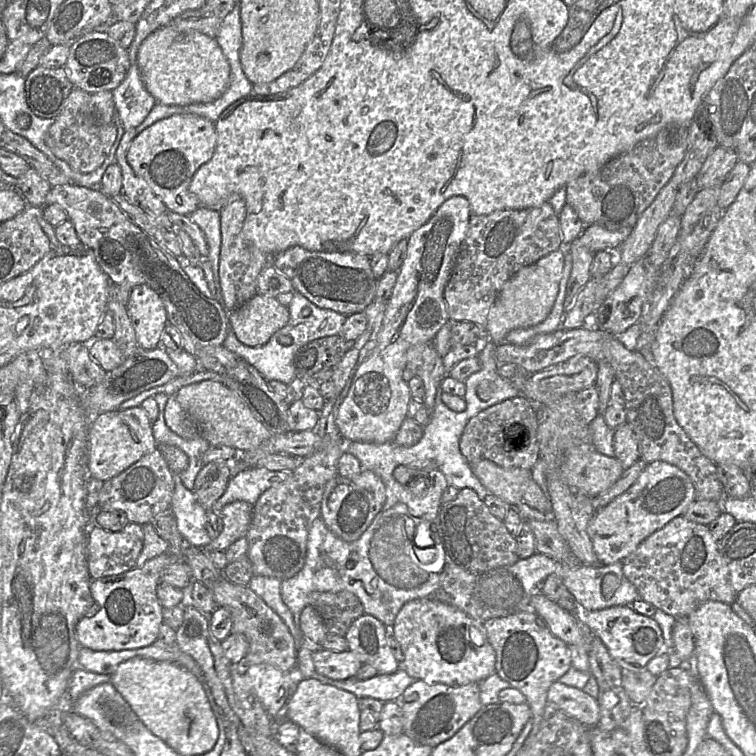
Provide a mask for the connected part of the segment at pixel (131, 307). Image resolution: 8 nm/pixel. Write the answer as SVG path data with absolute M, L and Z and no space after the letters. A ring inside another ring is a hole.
M148 285L132 288L127 311L140 349L156 349L161 333L168 323L166 309L159 295Z

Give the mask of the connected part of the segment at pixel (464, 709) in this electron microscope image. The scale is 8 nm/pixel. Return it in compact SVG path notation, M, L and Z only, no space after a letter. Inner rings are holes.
M415 680L394 702L402 711L403 734L418 744L432 748L453 737L483 707L479 683L448 686Z

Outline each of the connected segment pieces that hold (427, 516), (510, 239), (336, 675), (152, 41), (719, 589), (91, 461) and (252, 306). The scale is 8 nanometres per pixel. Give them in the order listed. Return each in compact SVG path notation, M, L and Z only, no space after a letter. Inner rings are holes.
M486 340L481 344L480 350L478 352L478 358L481 361L482 368L478 372L473 373L470 375L465 381L465 387L466 387L466 392L463 398L466 401L466 409L462 412L454 412L451 409L449 409L442 401L441 396L438 396L438 389L436 392L435 396L435 407L432 412L432 415L430 417L430 420L426 425L424 425L424 430L423 430L423 435L422 438L413 446L410 447L404 447L396 444L394 441L389 441L386 443L382 444L376 444L376 443L371 443L371 442L346 442L344 446L344 452L349 452L352 455L354 455L360 462L363 470L370 470L374 472L383 482L385 486L385 492L386 492L386 499L383 507L381 510L376 514L374 519L372 520L371 524L368 526L368 528L362 533L362 535L355 541L352 542L347 542L336 535L334 535L328 527L325 525L323 519L319 516L312 524L312 527L309 531L309 535L307 538L307 543L306 543L306 557L305 557L305 563L303 568L293 577L287 579L287 580L282 580L281 582L281 597L284 603L287 605L287 607L291 610L293 613L294 617L294 622L297 628L297 633L299 637L301 638L300 632L300 614L303 611L303 609L309 605L309 600L310 600L310 594L312 592L336 592L336 591L349 591L355 594L359 600L361 601L363 608L364 608L364 614L370 614L377 619L379 619L382 623L384 623L387 627L391 627L396 619L396 616L401 609L401 607L407 603L408 601L414 600L414 599L420 599L420 598L425 598L425 599L431 599L431 600L436 600L440 601L449 605L452 605L464 613L466 613L468 616L471 618L478 620L478 621L486 621L490 618L497 618L497 617L504 617L508 616L520 611L530 611L530 612L536 612L535 609L530 605L530 599L531 596L538 591L538 585L545 581L546 578L552 574L557 574L559 577L561 577L563 584L567 588L567 590L572 594L574 597L575 601L578 604L578 607L581 609L582 612L587 612L588 611L597 611L597 610L602 610L610 607L610 601L611 597L607 598L602 594L602 581L605 575L607 574L615 574L614 571L612 571L611 566L607 565L581 565L575 562L575 564L563 564L561 562L558 562L549 556L545 554L541 554L536 552L532 556L528 558L520 558L516 563L504 567L499 567L483 572L471 572L468 570L463 569L462 567L458 566L456 563L454 563L451 558L445 553L441 539L438 535L438 532L436 530L436 517L438 514L438 510L440 508L440 505L442 504L441 502L441 496L443 491L448 487L448 486L455 486L459 490L462 488L471 488L473 489L477 495L483 499L487 494L489 494L489 491L487 488L480 482L480 480L476 477L476 475L473 473L471 469L471 464L467 461L465 456L461 453L460 447L459 447L459 442L460 438L462 435L462 432L467 424L467 422L474 416L476 416L478 413L481 411L499 403L507 399L515 398L522 396L522 393L515 387L513 386L510 382L499 376L496 372L496 357L495 357L495 347L496 345L491 342L490 340ZM488 382L493 383L494 389L490 389L487 385L489 385ZM398 466L408 466L412 468L428 468L428 469L433 469L429 471L427 475L427 480L426 481L421 481L419 479L412 480L411 483L408 484L402 484L400 483L395 475L394 471Z
M548 201L533 208L471 215L468 232L444 289L450 321L469 321L486 328L489 310L505 282L520 268L535 263L562 246L559 216Z
M316 649L313 652L313 662L317 673L333 680L353 678L363 665L358 656L350 650Z
M171 26L161 27L144 39L137 52L137 66L146 90L158 103L173 106L212 102L226 91L230 78L230 64L216 38Z
M678 516L647 537L621 562L624 576L636 587L639 600L676 618L687 618L707 601L733 604L738 596L730 583L729 568L708 525Z
M141 406L91 416L86 464L90 476L102 481L109 480L157 449L152 424Z
M260 293L241 307L229 312L229 316L230 327L238 340L250 347L266 344L273 334L288 324L290 318L288 306L282 305L276 297Z

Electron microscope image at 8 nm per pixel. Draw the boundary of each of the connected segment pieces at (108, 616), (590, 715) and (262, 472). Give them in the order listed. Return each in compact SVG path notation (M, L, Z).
M166 552L127 572L92 578L90 592L96 609L93 615L82 617L76 625L79 645L91 650L120 651L153 644L163 621L163 606L159 603L156 593L157 584L161 581L162 570L176 561L180 561L178 556Z
M556 681L547 691L547 701L576 718L588 728L597 726L599 722L597 699L591 697L582 689Z
M251 467L232 476L223 495L216 500L212 509L221 513L225 505L243 500L255 505L261 494L272 485L286 480L290 472L271 471L264 467Z

